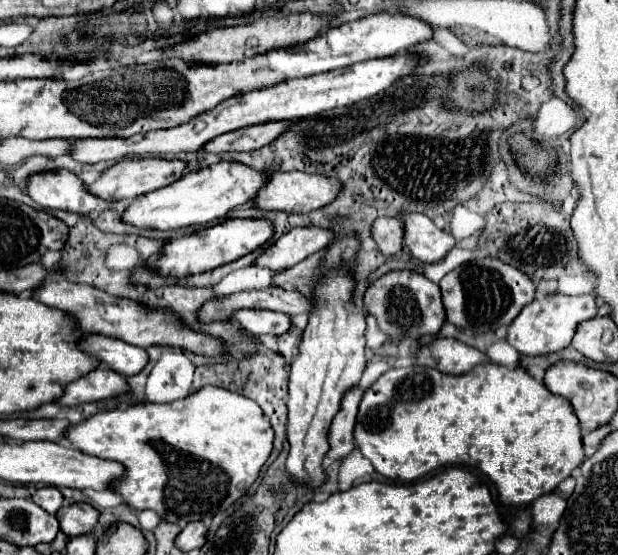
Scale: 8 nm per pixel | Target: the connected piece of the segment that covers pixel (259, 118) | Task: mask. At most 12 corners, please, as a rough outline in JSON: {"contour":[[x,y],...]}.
{"contour":[[411,54],[357,62],[129,138],[75,140],[95,164],[195,152],[215,136],[351,106],[411,74]]}

